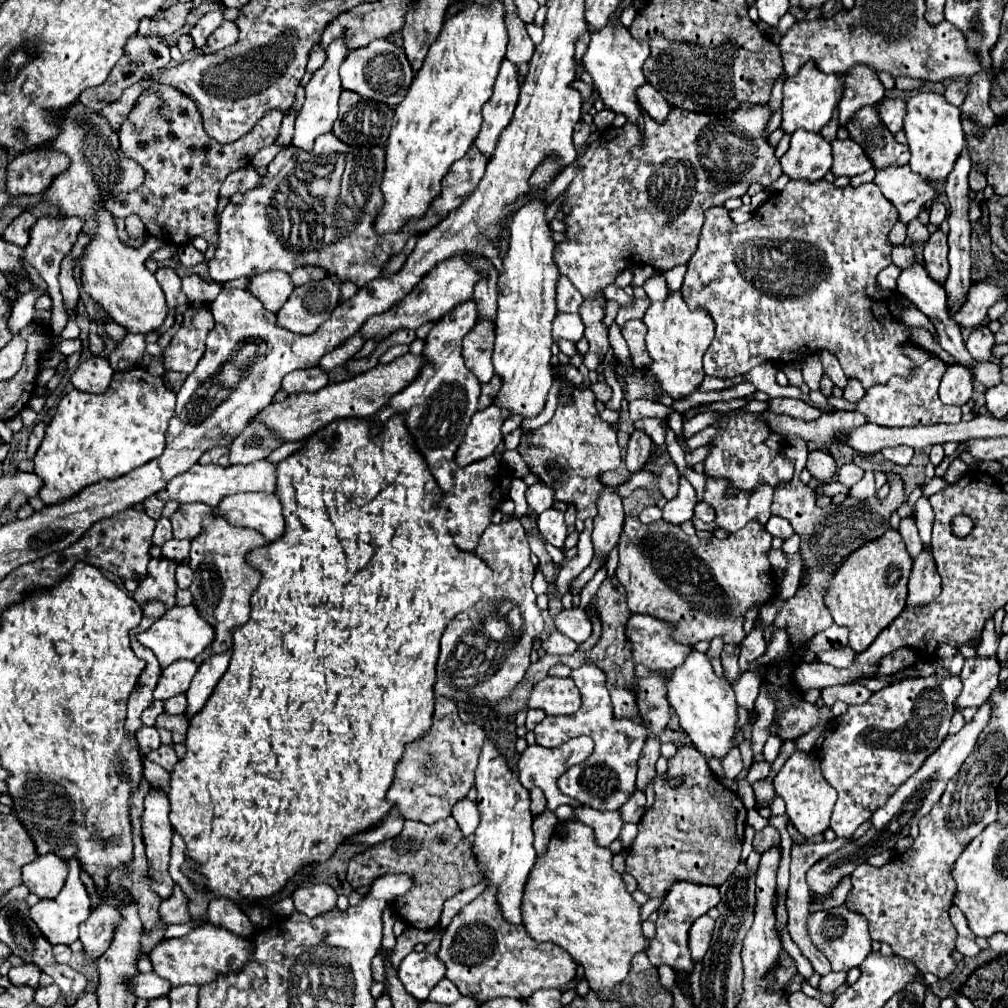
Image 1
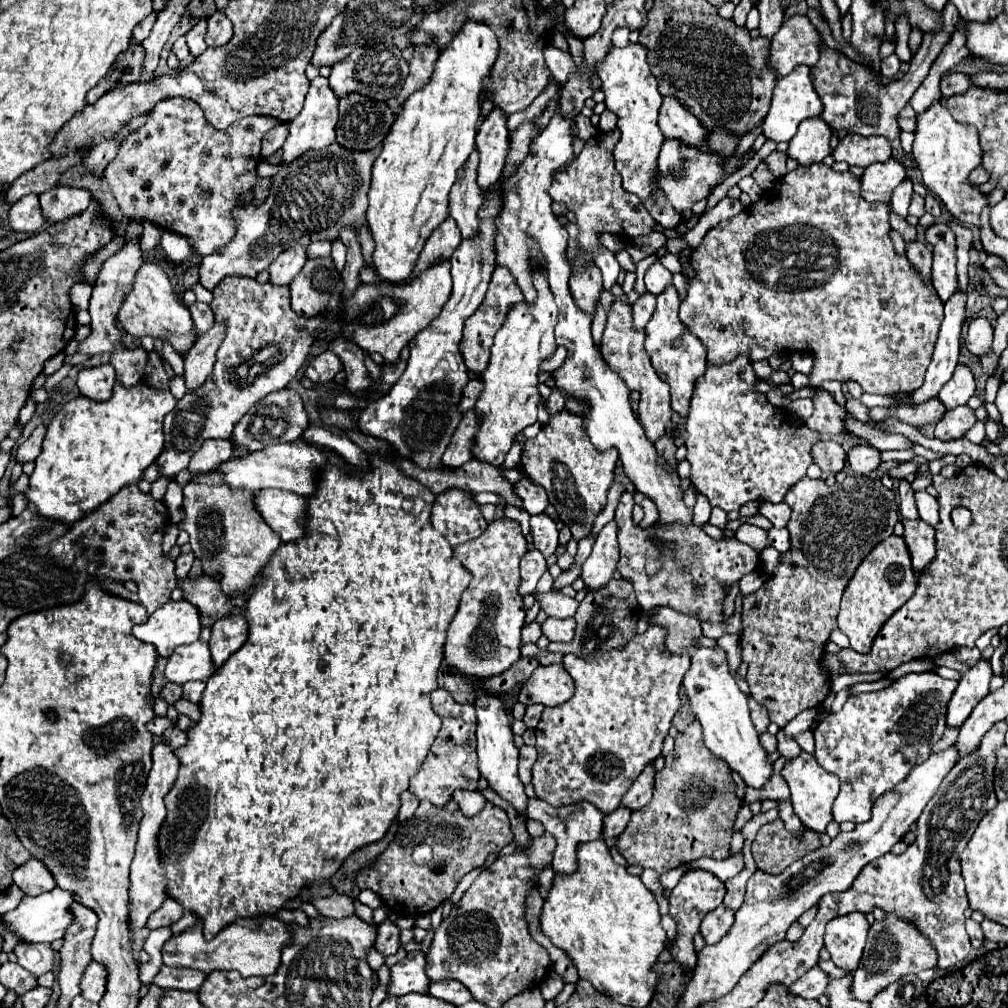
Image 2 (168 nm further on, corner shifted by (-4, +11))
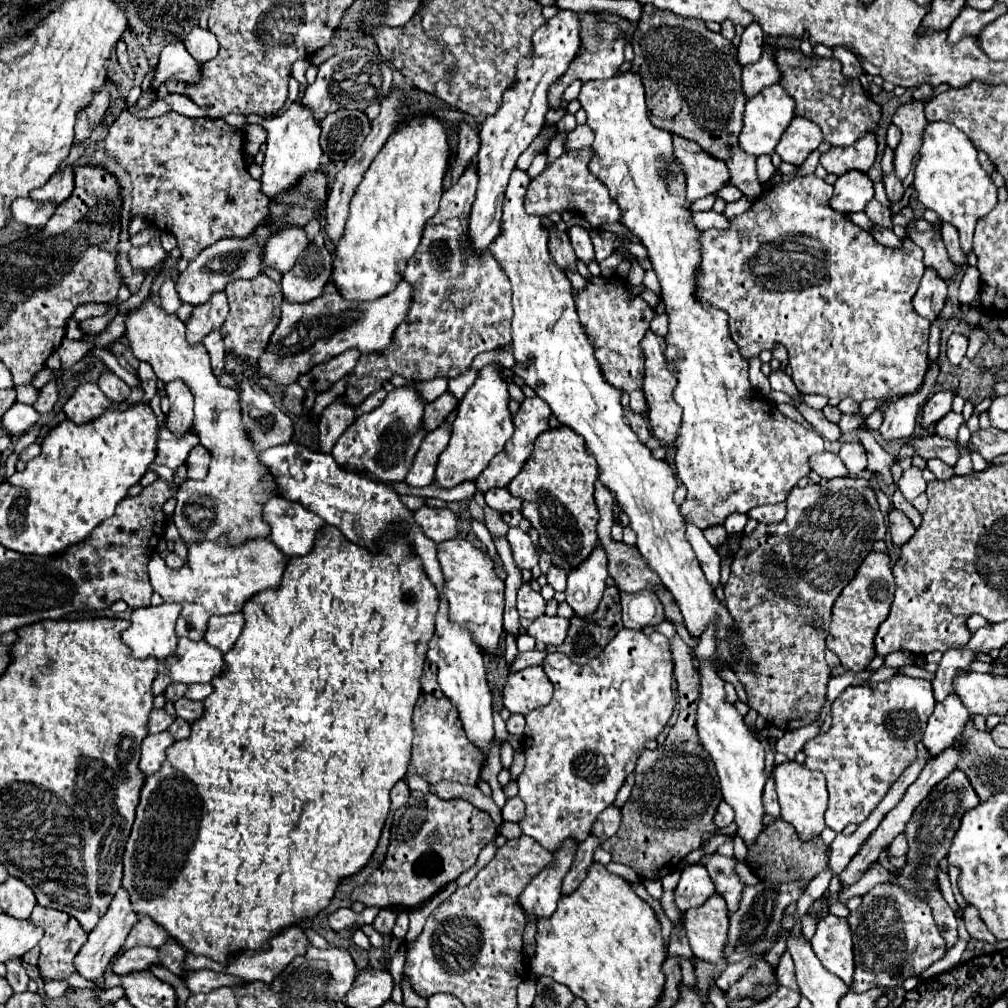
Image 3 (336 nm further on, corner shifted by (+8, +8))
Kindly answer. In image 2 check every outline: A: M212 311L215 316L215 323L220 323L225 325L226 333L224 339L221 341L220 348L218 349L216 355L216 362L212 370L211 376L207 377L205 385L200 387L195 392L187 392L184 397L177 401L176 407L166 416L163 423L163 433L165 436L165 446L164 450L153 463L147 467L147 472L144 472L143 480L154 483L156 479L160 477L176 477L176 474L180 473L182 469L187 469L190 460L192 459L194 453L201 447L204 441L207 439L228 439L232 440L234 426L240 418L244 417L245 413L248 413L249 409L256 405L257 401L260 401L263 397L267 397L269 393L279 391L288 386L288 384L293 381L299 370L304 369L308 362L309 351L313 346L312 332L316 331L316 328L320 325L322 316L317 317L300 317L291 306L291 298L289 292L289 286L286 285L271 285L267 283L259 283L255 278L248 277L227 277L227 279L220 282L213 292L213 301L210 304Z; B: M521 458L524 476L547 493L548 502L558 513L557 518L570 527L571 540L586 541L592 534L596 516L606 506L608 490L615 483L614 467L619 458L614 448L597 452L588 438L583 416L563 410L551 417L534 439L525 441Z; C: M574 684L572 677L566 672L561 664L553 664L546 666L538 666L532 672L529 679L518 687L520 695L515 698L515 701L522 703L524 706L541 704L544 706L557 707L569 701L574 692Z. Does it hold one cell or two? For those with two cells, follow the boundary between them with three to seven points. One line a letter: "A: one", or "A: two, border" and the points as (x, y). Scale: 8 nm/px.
A: one
B: one
C: one

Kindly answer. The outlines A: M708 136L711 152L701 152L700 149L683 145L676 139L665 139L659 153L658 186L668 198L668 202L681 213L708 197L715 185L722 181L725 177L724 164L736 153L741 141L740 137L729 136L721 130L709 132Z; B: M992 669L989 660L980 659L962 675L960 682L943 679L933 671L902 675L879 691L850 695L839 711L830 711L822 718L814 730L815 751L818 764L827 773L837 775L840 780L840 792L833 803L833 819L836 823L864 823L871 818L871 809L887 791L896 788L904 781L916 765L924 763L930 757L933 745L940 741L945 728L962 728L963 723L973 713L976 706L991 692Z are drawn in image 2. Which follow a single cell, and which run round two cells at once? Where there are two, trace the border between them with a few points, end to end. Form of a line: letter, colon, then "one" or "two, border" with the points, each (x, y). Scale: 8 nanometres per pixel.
A: one
B: two, border (958, 683), (944, 710), (944, 723), (946, 727)

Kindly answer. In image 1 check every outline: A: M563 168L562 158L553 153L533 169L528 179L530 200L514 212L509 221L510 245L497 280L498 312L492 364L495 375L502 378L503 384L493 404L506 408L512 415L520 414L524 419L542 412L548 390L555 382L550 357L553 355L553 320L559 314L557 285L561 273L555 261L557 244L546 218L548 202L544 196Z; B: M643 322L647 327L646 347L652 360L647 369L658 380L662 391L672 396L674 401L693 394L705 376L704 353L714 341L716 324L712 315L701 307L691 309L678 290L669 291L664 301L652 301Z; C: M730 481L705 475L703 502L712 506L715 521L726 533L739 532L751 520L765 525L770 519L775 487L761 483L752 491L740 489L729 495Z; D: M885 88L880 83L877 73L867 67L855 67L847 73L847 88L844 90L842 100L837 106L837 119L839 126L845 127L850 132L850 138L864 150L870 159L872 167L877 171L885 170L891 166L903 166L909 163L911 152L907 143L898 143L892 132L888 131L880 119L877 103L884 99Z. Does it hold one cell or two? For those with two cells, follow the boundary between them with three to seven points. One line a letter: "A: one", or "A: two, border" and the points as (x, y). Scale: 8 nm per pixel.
A: one
B: one
C: one
D: two, border (876, 105), (872, 104), (862, 107), (845, 126)

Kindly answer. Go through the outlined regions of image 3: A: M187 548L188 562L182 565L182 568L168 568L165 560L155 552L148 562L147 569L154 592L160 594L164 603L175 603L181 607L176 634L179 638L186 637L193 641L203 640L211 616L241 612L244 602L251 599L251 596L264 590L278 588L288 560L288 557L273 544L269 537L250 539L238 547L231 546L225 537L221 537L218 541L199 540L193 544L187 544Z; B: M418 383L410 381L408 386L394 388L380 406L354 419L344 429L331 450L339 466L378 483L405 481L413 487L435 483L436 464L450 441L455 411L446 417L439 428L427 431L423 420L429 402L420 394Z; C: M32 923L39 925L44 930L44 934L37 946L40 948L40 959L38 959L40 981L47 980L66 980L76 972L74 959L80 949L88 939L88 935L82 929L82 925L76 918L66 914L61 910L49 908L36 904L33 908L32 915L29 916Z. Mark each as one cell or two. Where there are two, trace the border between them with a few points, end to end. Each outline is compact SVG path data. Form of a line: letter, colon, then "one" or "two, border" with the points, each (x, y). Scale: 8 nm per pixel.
A: one
B: two, border (429, 431), (423, 437), (415, 453), (412, 465), (404, 477), (405, 480)
C: one

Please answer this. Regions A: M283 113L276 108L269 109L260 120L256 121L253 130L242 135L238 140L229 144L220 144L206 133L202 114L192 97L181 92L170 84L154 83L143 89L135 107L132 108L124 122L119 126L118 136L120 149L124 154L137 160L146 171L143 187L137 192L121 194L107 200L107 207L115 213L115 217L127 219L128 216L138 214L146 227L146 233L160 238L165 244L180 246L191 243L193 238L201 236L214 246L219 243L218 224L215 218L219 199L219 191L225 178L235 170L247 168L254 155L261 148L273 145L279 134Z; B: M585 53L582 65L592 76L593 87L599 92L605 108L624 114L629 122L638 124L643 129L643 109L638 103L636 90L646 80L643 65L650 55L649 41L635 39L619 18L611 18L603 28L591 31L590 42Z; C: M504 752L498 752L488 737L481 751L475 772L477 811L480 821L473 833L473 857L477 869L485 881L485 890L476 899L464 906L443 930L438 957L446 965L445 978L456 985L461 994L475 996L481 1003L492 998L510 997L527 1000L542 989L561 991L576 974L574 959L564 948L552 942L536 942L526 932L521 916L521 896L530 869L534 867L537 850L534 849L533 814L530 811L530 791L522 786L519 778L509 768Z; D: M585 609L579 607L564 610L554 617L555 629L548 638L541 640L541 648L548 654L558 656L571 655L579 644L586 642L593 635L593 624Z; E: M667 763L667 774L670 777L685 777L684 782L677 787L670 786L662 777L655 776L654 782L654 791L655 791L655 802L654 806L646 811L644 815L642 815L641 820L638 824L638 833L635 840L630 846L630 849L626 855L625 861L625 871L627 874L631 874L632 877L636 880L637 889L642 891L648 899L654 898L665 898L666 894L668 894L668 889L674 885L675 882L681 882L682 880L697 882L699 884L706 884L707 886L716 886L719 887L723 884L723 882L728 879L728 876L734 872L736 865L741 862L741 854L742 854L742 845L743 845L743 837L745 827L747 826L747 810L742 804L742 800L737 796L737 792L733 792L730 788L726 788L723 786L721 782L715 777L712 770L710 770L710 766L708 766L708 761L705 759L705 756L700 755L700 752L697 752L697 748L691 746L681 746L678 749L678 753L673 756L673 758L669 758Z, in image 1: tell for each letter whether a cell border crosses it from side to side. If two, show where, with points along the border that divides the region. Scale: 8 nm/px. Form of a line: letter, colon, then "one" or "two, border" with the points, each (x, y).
A: one
B: one
C: two, border (486, 886), (493, 891), (495, 903), (500, 914), (508, 922), (522, 925)
D: two, border (556, 630), (561, 631), (578, 644)
E: one

